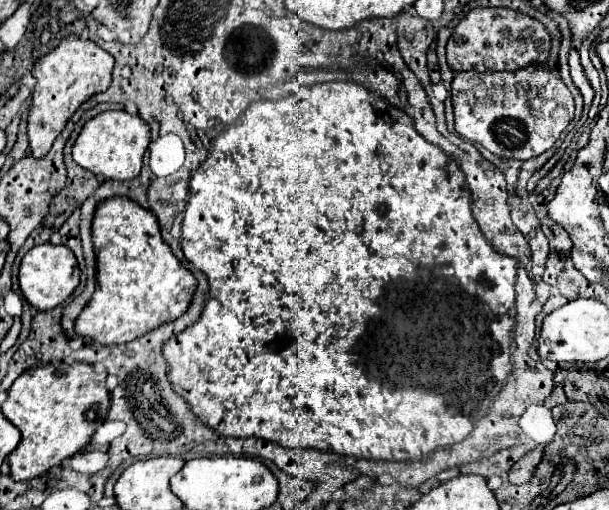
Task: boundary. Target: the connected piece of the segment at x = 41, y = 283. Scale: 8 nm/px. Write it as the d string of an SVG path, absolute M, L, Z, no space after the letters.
M43 243L35 245L21 261L19 267L19 283L25 299L31 303L31 307L39 311L49 311L57 307L61 301L65 301L79 285L79 267L73 251L65 245L53 245Z

